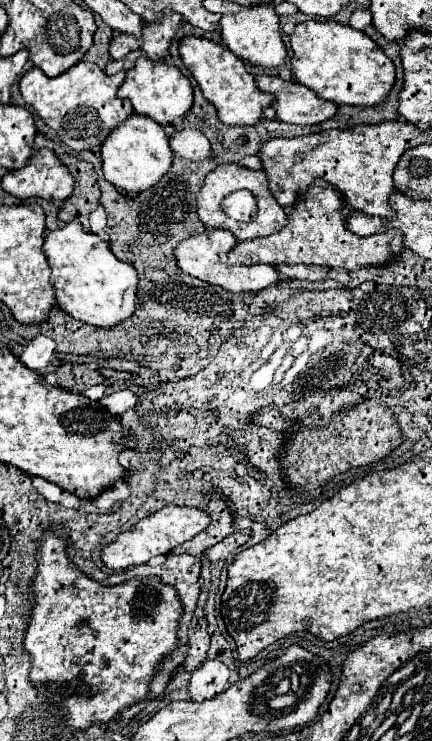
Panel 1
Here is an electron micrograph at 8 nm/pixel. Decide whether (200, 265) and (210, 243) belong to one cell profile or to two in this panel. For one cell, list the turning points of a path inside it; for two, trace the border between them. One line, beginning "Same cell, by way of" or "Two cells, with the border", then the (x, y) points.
Same cell, by way of (205, 253)

